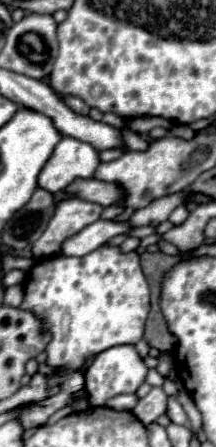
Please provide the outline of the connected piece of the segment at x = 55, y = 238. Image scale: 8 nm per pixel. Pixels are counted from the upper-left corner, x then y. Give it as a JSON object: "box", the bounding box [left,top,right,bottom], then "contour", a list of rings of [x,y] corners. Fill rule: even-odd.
{"box":[31,197,103,261],"contour":[[[77,197],[63,199],[57,205],[55,215],[47,225],[45,233],[33,243],[31,247],[33,259],[39,261],[51,255],[57,255],[61,251],[63,241],[77,235],[81,229],[85,229],[93,221],[97,221],[101,217],[101,211],[103,207],[99,207],[97,203],[87,203]]]}

